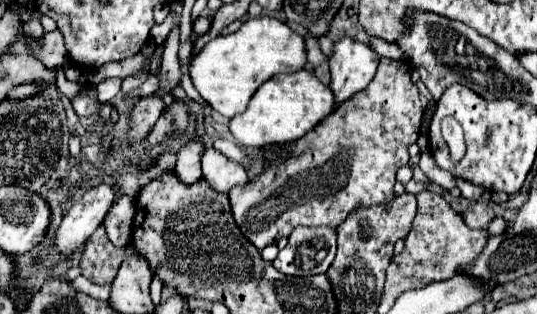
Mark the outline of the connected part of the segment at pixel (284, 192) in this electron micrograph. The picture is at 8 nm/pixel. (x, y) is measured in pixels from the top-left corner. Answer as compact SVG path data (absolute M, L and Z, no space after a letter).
M381 58L379 70L371 84L353 94L353 98L341 102L337 110L325 118L317 128L291 144L265 146L265 162L269 164L261 174L249 180L245 186L233 186L229 190L235 222L241 232L263 250L269 244L277 244L279 238L289 236L295 226L329 226L337 228L357 206L379 206L395 198L393 184L397 168L409 162L407 146L419 138L423 108L419 102L417 86L411 82L411 68L401 60Z

